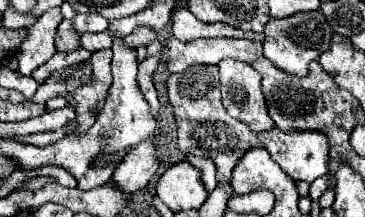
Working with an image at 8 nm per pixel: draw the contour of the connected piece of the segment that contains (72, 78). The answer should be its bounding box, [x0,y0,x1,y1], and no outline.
[29,62,92,104]

